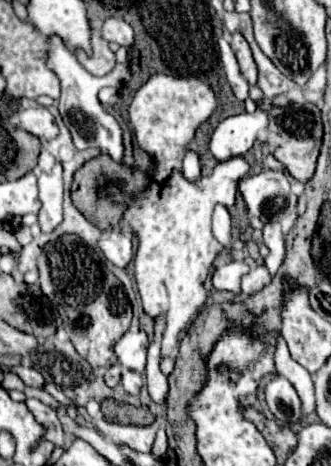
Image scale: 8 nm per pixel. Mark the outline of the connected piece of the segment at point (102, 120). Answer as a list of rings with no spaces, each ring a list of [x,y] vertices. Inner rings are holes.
[[[58,36],[48,38],[48,66],[58,74],[60,84],[62,84],[62,96],[58,100],[58,110],[60,116],[66,124],[66,128],[70,130],[70,136],[74,140],[74,146],[78,150],[86,150],[86,148],[106,148],[106,152],[110,154],[112,160],[116,162],[124,162],[124,142],[122,142],[122,128],[118,124],[118,120],[106,112],[98,100],[98,90],[108,86],[108,84],[118,84],[116,80],[122,82],[120,72],[112,72],[108,76],[94,76],[88,74],[88,70],[84,70],[84,66],[80,66],[78,58],[72,54],[72,50],[68,50],[62,40]]]

